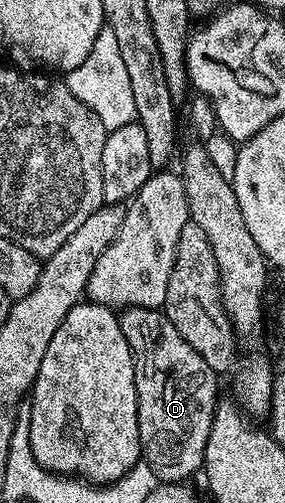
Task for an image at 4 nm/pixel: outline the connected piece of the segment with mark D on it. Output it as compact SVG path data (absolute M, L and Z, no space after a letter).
M127 308L121 313L120 319L124 338L132 350L132 358L134 359L134 381L136 382L136 398L138 399L138 433L142 447L141 459L152 470L155 481L167 484L189 481L191 479L189 476L197 468L199 471L204 464L204 450L208 446L208 434L212 430L212 418L220 399L220 393L218 393L219 373L214 372L212 366L208 366L208 362L204 362L204 358L200 354L196 354L196 350L192 350L192 346L188 346L188 342L184 342L184 338L180 338L180 330L176 330L176 326L172 326L172 322L166 317L165 311L157 308Z

